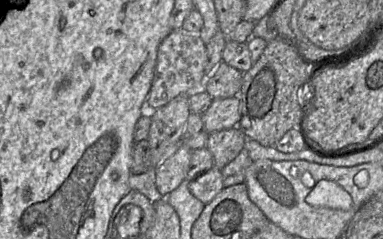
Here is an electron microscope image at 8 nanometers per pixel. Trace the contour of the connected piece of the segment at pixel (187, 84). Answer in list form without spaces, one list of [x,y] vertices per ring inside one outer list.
[[[173,29],[158,48],[154,78],[146,98],[146,110],[154,111],[179,95],[190,95],[192,92],[202,89],[206,80],[206,63],[207,48],[200,33]]]

